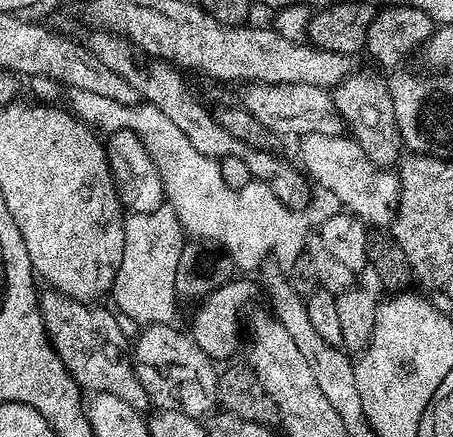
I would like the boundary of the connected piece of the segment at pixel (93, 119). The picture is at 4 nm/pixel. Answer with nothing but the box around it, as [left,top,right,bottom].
[67,88,310,272]

